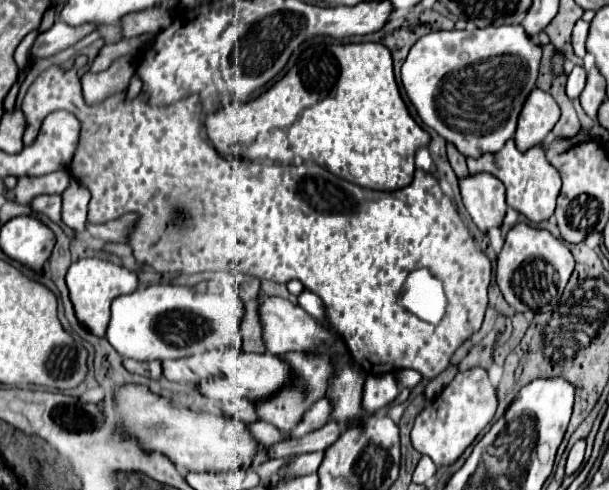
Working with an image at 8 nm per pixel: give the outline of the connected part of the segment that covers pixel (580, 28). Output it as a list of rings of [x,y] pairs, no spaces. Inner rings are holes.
[[[580,19],[580,21],[574,25],[574,31],[572,31],[572,47],[574,47],[574,53],[576,53],[578,57],[584,57],[584,55],[586,55],[586,47],[584,47],[586,35],[588,35],[588,23]]]

